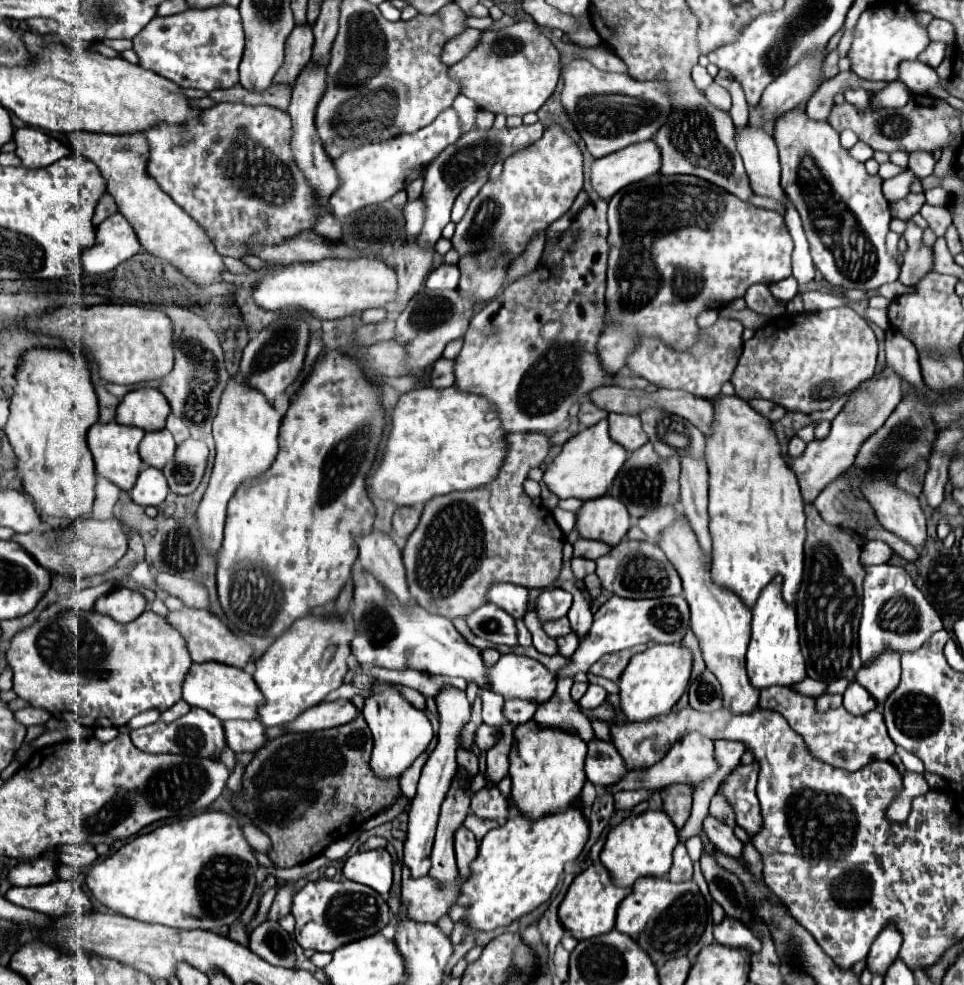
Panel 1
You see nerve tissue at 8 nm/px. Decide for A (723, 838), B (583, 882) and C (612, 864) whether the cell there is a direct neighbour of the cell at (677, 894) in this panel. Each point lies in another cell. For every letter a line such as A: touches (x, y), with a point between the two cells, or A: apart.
A: apart
B: touches (618, 907)
C: touches (648, 876)

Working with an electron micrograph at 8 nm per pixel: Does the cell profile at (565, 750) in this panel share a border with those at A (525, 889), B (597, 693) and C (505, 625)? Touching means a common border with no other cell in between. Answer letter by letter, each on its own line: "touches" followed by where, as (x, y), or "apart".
A: touches (543, 815)
B: apart
C: apart

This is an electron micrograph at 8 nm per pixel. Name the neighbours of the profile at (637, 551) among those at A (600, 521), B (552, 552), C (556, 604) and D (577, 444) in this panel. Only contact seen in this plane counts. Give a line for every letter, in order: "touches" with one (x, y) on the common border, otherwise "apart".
A: touches (619, 541)
B: apart
C: apart
D: apart

